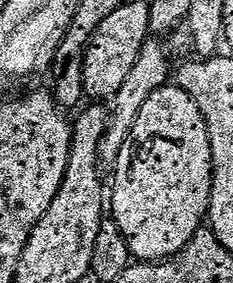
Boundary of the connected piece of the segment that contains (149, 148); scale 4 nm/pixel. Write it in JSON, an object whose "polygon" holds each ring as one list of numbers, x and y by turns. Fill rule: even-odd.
{"polygon":[[168,85,162,87,157,93,153,93,153,97,149,97,149,101,145,101,145,105,141,105,141,113,137,113,137,121,117,157,113,174,115,174,115,180,112,183,110,180,109,183,109,215,125,239,125,244,130,251,130,258,145,263,157,263,165,259,172,259,178,251,185,249,185,245,189,245,189,241,193,241,195,234,204,226,211,209,211,142,205,125,205,117,201,117,195,99,189,97,189,93,182,91,178,85]]}

